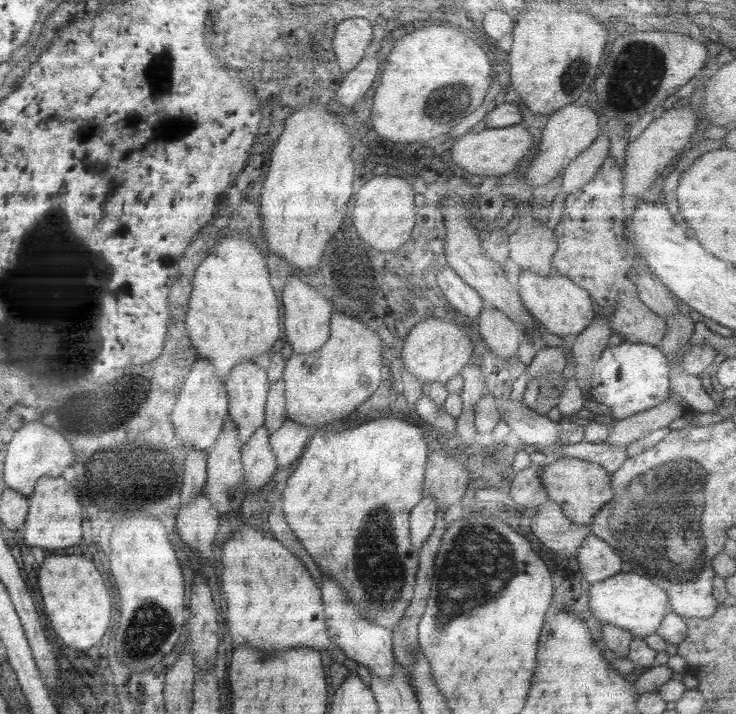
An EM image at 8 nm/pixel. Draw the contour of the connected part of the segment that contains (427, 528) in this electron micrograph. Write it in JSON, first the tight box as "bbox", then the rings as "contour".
{"bbox":[408,497,438,549],"contour":[[[421,497],[421,500],[409,511],[408,534],[411,546],[420,549],[423,541],[427,540],[433,525],[435,513],[438,510],[433,497]]]}

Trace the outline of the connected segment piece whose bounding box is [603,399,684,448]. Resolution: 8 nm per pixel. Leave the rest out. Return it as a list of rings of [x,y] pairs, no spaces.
[[[663,399],[659,404],[647,410],[633,414],[623,420],[614,420],[609,424],[609,436],[603,443],[626,448],[633,441],[643,441],[644,436],[657,428],[667,427],[668,424],[679,418],[684,405],[678,399]]]

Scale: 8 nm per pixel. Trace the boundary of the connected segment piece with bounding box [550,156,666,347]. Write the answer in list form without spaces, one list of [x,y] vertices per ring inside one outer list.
[[[607,156],[593,179],[565,197],[562,215],[553,230],[557,248],[550,264],[552,272],[587,290],[599,306],[613,308],[613,313],[607,317],[611,334],[619,334],[623,341],[655,347],[664,336],[666,324],[638,300],[635,286],[626,278],[633,258],[625,236],[626,206],[621,194],[621,178],[621,167]]]

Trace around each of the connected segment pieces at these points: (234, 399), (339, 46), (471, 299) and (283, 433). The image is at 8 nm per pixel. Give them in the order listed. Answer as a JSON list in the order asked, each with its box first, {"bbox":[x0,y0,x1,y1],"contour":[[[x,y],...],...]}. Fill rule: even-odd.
[{"bbox":[223,362,266,446],"contour":[[[254,362],[233,366],[223,380],[228,418],[237,427],[239,446],[245,445],[255,429],[264,424],[264,404],[266,401],[266,371]]]},{"bbox":[331,18,372,74],"contour":[[[346,18],[335,26],[331,49],[341,74],[347,73],[351,67],[359,63],[365,48],[372,40],[371,24],[364,18]]]},{"bbox":[434,264,482,325],"contour":[[[446,264],[437,271],[434,282],[453,310],[470,318],[474,325],[478,320],[482,305],[477,292],[465,284],[460,276],[457,276]]]},{"bbox":[269,418,312,470],"contour":[[[285,418],[283,423],[269,435],[269,447],[275,457],[276,470],[287,470],[295,464],[305,448],[312,430]]]}]

